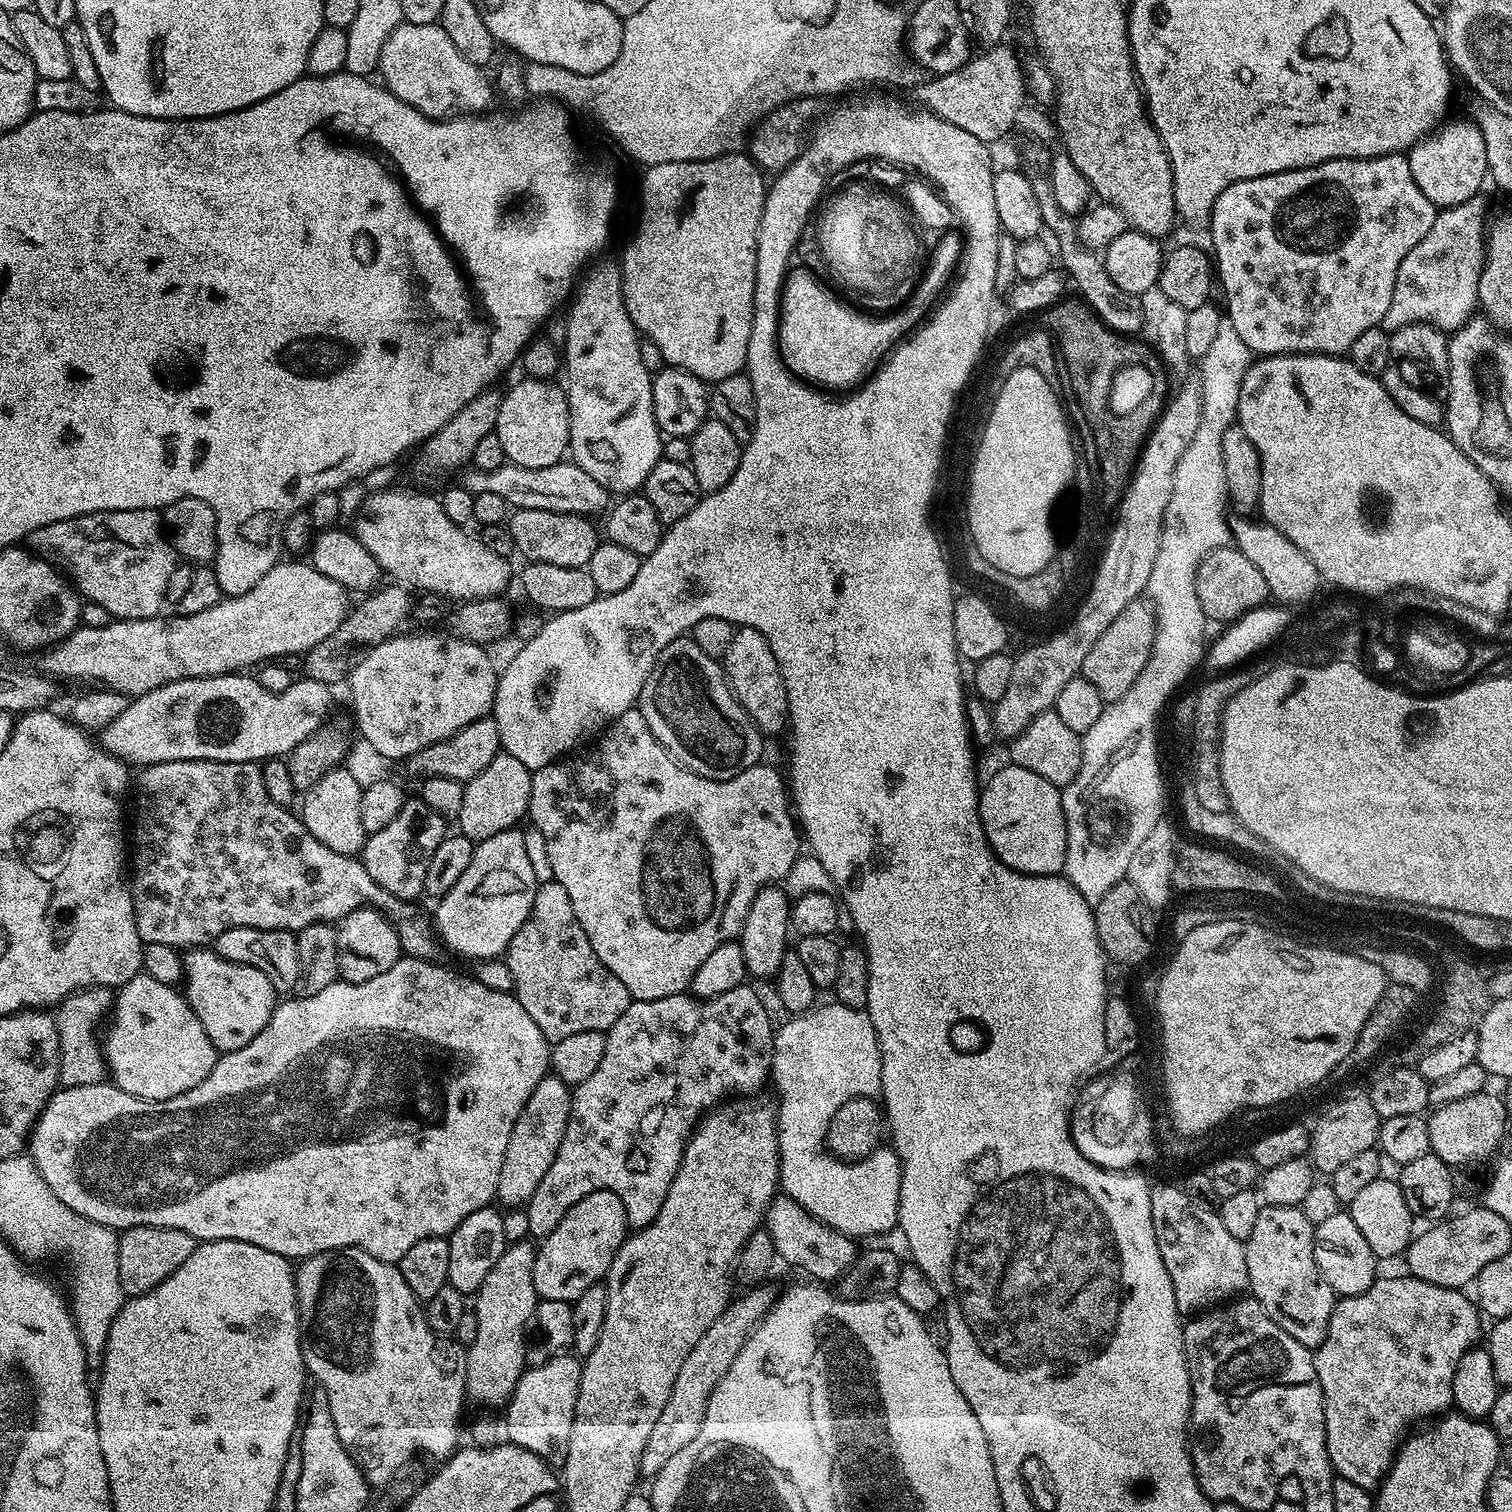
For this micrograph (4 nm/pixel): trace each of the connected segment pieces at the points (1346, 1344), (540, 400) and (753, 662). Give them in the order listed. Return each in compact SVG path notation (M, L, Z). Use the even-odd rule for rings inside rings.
M1403 1274L1404 1276L1388 1276L1378 1278L1366 1290L1357 1296L1345 1296L1337 1299L1334 1310L1330 1314L1330 1326L1326 1330L1326 1338L1320 1347L1315 1349L1314 1359L1316 1362L1316 1373L1324 1399L1324 1417L1326 1418L1326 1450L1332 1463L1332 1471L1336 1476L1346 1478L1346 1482L1355 1482L1369 1490L1379 1489L1384 1482L1384 1477L1392 1469L1392 1463L1396 1460L1396 1453L1400 1451L1400 1445L1404 1443L1409 1435L1411 1424L1419 1420L1431 1421L1441 1414L1447 1413L1453 1407L1452 1387L1454 1386L1454 1370L1458 1370L1458 1361L1462 1354L1466 1354L1471 1348L1477 1347L1480 1336L1481 1313L1477 1305L1471 1299L1468 1300L1459 1288L1443 1288L1434 1286L1425 1280L1419 1280L1417 1276Z
M521 379L500 401L495 431L498 442L502 442L505 457L523 468L559 464L570 448L568 393L556 382Z
M737 627L733 631L730 650L726 650L722 667L728 678L728 687L736 696L736 701L744 707L746 714L756 723L761 733L769 737L776 736L783 728L785 731L789 727L784 679L778 670L774 650L770 650L770 642L766 642L766 638L758 634L758 630Z

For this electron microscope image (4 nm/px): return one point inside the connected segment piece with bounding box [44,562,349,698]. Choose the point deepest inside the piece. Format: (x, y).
(292, 607)

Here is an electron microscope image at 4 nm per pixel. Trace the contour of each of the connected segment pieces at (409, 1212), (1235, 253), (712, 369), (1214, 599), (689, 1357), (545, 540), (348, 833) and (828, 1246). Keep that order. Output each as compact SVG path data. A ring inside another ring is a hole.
M401 958L386 970L386 974L378 974L378 978L370 978L370 982L337 982L318 994L310 994L310 998L281 999L258 1038L246 1042L242 1050L223 1053L214 1070L210 1070L194 1090L186 1090L186 1094L178 1094L178 1098L143 1100L134 1094L126 1094L126 1090L117 1088L112 1082L61 1087L49 1098L36 1120L30 1137L30 1155L42 1178L46 1178L46 1186L50 1186L70 1210L113 1230L134 1226L186 1230L186 1234L198 1242L250 1242L262 1246L262 1250L282 1254L292 1262L319 1252L360 1248L382 1262L399 1265L410 1246L431 1236L451 1236L462 1221L474 1214L474 1210L489 1207L496 1200L498 1174L502 1170L502 1158L506 1158L506 1142L510 1142L514 1122L522 1114L530 1094L534 1094L534 1086L538 1086L549 1072L549 1042L542 1030L534 1026L530 1014L522 1010L522 1002L518 1002L512 992L486 986L471 974L463 976L452 968L443 968L440 962ZM300 1064L308 1064L312 1072L316 1072L316 1068L324 1072L324 1088L320 1088L320 1092L308 1088L304 1080L300 1080L300 1084L288 1080L288 1072L300 1068ZM362 1090L371 1090L368 1094L371 1102L366 1103L366 1094ZM348 1143L350 1155L341 1154Z
M1407 155L1369 156L1354 160L1327 160L1309 168L1287 168L1285 172L1266 174L1262 178L1246 178L1226 186L1222 194L1212 203L1212 248L1214 268L1218 273L1218 284L1224 287L1224 296L1228 299L1226 318L1231 321L1234 330L1242 337L1242 342L1253 354L1265 356L1286 356L1289 354L1311 354L1313 356L1343 357L1354 346L1355 340L1366 330L1380 325L1386 310L1390 310L1390 298L1394 298L1394 278L1398 274L1398 266L1402 266L1402 258L1430 234L1430 226L1434 226L1434 218L1438 209L1422 190L1418 190L1418 182L1414 182L1414 174L1410 174L1410 162Z
M733 154L690 162L662 162L645 167L643 172L644 177L640 180L640 217L636 220L636 233L633 234L632 241L624 248L624 261L619 261L618 264L622 273L620 289L624 295L626 314L630 314L641 337L645 340L652 340L654 346L658 346L658 350L662 350L665 365L686 370L705 382L715 382L722 378L741 375L746 368L746 354L750 346L750 330L754 314L756 239L766 195L765 173L748 154Z
M1234 546L1219 548L1202 558L1196 575L1196 593L1209 621L1237 621L1252 608L1260 607L1269 599L1266 578L1262 578L1258 566L1254 566L1254 562L1250 562L1250 558L1246 558L1246 554L1242 554Z
M765 1282L749 1287L744 1290L740 1297L733 1299L710 1322L706 1334L698 1338L694 1345L694 1350L686 1354L686 1362L678 1369L678 1378L674 1378L674 1390L670 1390L670 1398L666 1401L666 1407L662 1409L662 1415L658 1422L654 1422L654 1427L650 1429L650 1438L646 1438L646 1450L642 1450L640 1455L640 1476L654 1478L682 1450L685 1446L690 1446L694 1442L698 1430L702 1430L702 1422L706 1418L706 1406L710 1402L712 1392L722 1382L726 1370L738 1358L742 1346L750 1338L750 1334L755 1332L757 1326L764 1320L764 1315L772 1308L778 1299L778 1292L772 1289L771 1283Z
M525 508L515 509L515 511L513 511L511 515L509 515L506 521L509 534L511 534L513 538L513 546L515 548L515 551L519 553L519 555L520 554L524 555L525 557L523 559L525 561L550 562L550 566L574 566L575 568L582 568L582 567L591 565L593 563L592 555L594 555L596 552L596 532L598 536L598 528L597 528L597 525L595 528L595 526L592 524L595 524L595 523L593 523L593 521L589 519L589 517L575 516L573 512L551 512L550 510L526 510Z
M347 767L331 768L328 773L317 782L313 788L307 789L302 796L302 804L304 800L304 812L302 811L302 819L306 830L310 830L310 834L314 834L314 838L318 838L318 842L322 842L322 846L330 846L330 850L334 850L338 854L346 854L347 856L356 856L363 853L366 833L362 826L362 780L359 780L352 772L347 772Z
M783 1194L777 1195L768 1205L766 1231L778 1254L786 1258L788 1265L793 1269L801 1268L802 1271L809 1272L816 1282L838 1281L840 1276L858 1260L857 1241L853 1237L834 1230L828 1224L823 1224L818 1216L811 1216L801 1204Z

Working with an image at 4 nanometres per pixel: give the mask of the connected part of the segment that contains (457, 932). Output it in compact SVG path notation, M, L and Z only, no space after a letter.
M519 827L502 830L494 838L479 841L473 847L470 866L449 892L439 897L434 911L434 927L443 945L472 956L473 961L500 958L508 951L508 943L518 934L522 922L534 906L538 881L526 854L524 832Z

